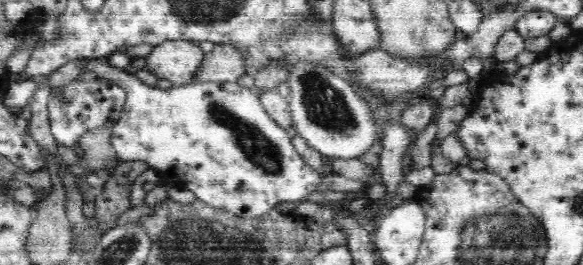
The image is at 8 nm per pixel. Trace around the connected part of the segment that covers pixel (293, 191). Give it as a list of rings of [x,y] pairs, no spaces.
[[[89,59],[82,69],[82,77],[95,76],[117,84],[126,91],[126,101],[119,120],[114,124],[111,144],[123,161],[143,161],[154,167],[171,184],[190,189],[198,200],[240,217],[260,217],[278,203],[302,202],[318,189],[324,175],[315,171],[292,144],[292,133],[284,130],[266,112],[253,89],[233,84],[198,84],[160,89],[142,83],[136,74],[113,67],[100,59]]]

